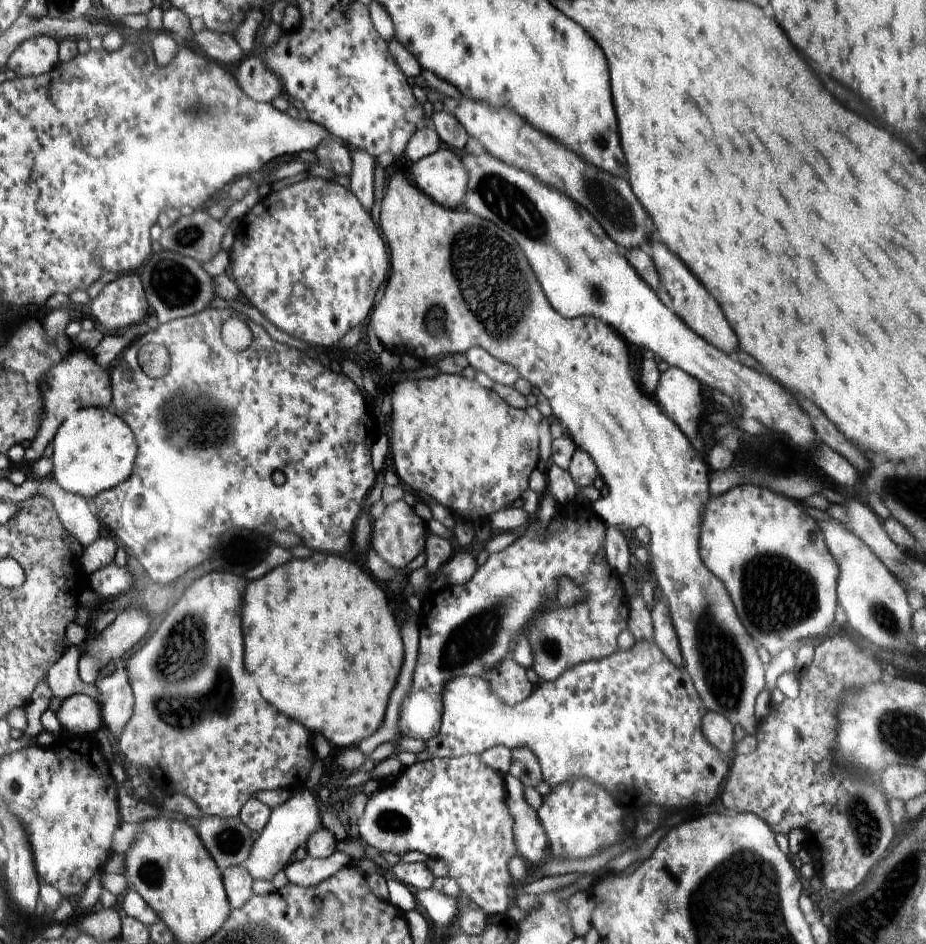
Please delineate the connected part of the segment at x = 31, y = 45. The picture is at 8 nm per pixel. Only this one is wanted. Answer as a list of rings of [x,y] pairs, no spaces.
[[[48,35],[30,37],[10,54],[5,69],[17,75],[40,76],[56,68],[59,50],[56,39]]]

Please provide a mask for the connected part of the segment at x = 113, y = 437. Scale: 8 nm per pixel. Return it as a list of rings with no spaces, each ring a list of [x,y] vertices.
[[[90,406],[90,410],[80,410],[62,430],[58,430],[58,438],[52,442],[54,454],[52,453],[51,478],[62,488],[62,490],[79,494],[87,500],[96,497],[106,490],[114,489],[133,474],[138,458],[137,438],[129,427],[129,424],[115,413],[112,409],[100,406]]]

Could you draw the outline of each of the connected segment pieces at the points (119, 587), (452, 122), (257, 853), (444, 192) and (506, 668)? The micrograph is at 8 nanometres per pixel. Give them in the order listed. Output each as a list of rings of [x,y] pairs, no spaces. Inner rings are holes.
[[[114,560],[105,568],[98,568],[87,579],[89,587],[102,598],[118,598],[128,594],[130,574],[126,566],[118,566]]]
[[[434,111],[430,116],[430,124],[442,140],[443,145],[464,151],[470,134],[456,115],[447,114],[445,111]]]
[[[307,790],[297,793],[283,804],[271,810],[271,816],[264,831],[257,835],[252,852],[244,863],[253,880],[272,881],[290,862],[292,855],[322,828],[318,808],[314,804],[312,793]]]
[[[440,147],[412,162],[411,166],[413,181],[431,199],[452,210],[462,206],[468,190],[469,171],[452,150]]]
[[[506,660],[501,666],[496,666],[493,672],[488,673],[487,679],[501,696],[502,702],[510,706],[525,700],[535,688],[526,677],[526,669],[518,666],[514,660]]]

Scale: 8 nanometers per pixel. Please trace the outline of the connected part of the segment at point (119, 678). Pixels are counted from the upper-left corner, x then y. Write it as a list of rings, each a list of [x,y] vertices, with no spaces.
[[[124,660],[116,662],[116,671],[112,677],[102,678],[95,685],[100,694],[98,702],[102,708],[104,727],[114,738],[118,738],[132,716],[134,704]]]

